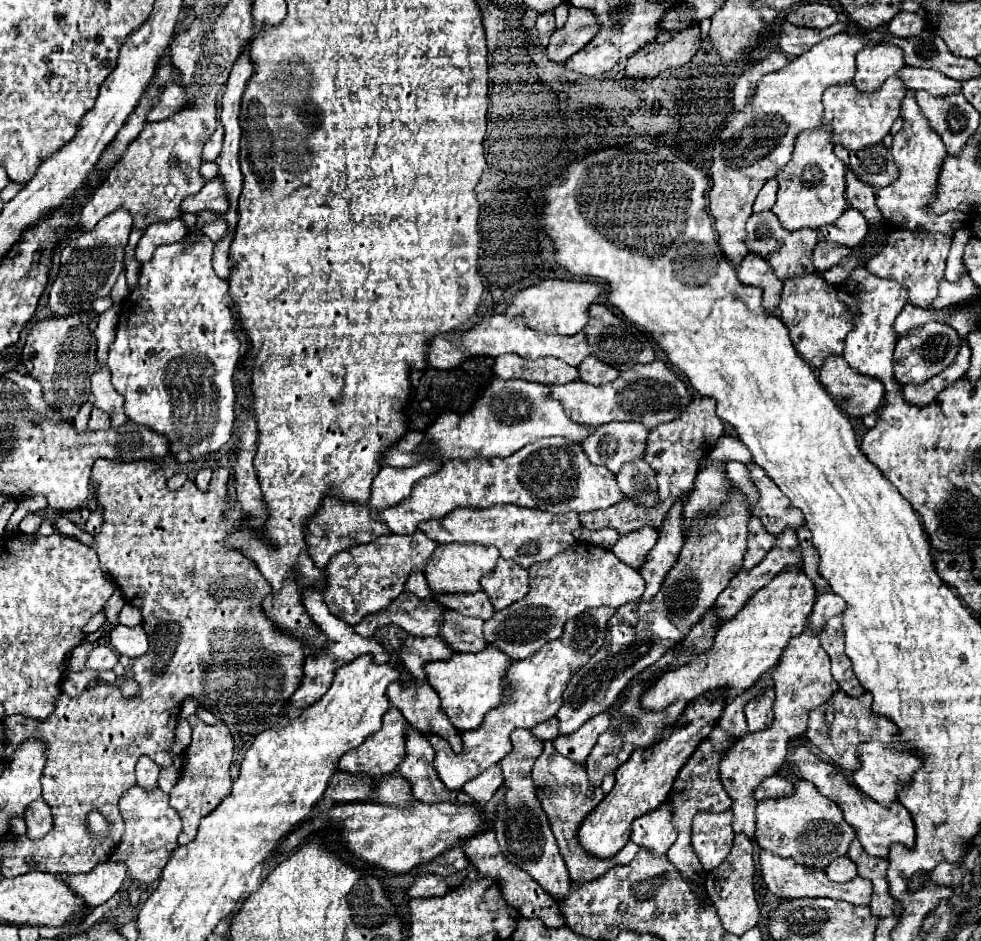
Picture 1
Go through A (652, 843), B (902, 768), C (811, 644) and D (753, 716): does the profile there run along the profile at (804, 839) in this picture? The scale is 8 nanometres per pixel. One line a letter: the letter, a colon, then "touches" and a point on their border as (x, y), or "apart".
A: apart
B: apart
C: touches (755, 820)
D: apart

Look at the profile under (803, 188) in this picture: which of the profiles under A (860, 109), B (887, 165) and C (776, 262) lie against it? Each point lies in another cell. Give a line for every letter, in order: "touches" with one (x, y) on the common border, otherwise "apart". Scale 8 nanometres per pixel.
A: touches (832, 130)
B: touches (839, 158)
C: touches (791, 229)

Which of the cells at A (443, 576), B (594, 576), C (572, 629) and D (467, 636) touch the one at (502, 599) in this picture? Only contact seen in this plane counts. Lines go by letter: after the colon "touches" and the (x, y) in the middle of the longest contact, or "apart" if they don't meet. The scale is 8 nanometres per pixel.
A: touches (487, 574)
B: touches (522, 597)
C: apart
D: apart

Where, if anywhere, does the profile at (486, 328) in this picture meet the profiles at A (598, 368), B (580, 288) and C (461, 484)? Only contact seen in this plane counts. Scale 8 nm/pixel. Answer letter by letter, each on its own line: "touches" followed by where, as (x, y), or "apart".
A: touches (583, 360)
B: touches (539, 330)
C: apart

